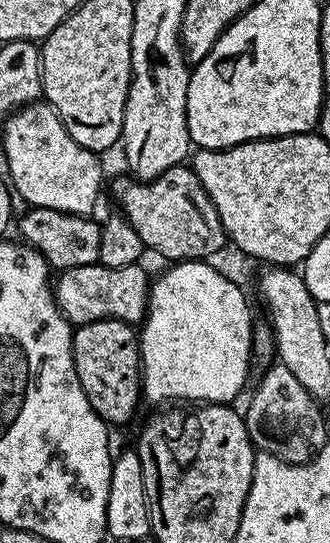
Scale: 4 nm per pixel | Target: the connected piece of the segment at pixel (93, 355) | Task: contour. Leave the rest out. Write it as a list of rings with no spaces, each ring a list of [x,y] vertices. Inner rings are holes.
[[[107,317],[75,326],[72,334],[72,358],[92,410],[109,426],[124,425],[142,405],[142,370],[140,342],[133,326]]]

